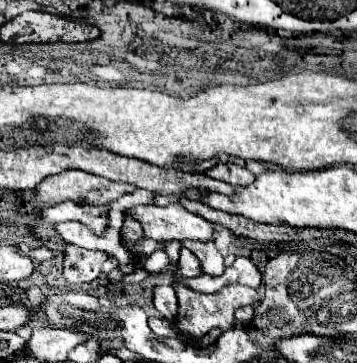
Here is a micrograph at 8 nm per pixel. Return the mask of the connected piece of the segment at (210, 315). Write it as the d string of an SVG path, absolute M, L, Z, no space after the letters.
M176 286L176 296L178 296L178 312L174 316L174 328L184 336L184 340L190 344L204 334L208 334L212 328L218 328L222 332L230 330L234 326L234 312L242 306L256 304L258 302L258 292L254 288L246 286L224 286L214 294L200 294L184 286Z

